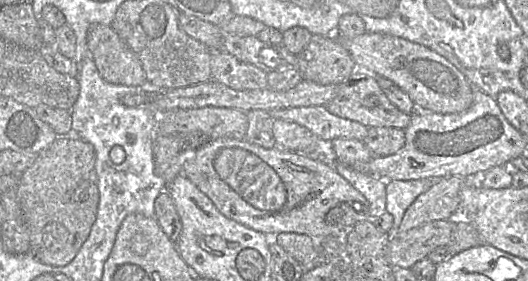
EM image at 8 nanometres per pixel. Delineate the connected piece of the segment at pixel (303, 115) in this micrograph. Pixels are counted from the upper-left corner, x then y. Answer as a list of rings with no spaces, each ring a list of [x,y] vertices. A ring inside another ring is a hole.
[[[324,105],[283,108],[271,113],[274,119],[292,121],[306,127],[325,142],[331,142],[337,138],[363,141],[368,133],[368,127],[334,115]]]

